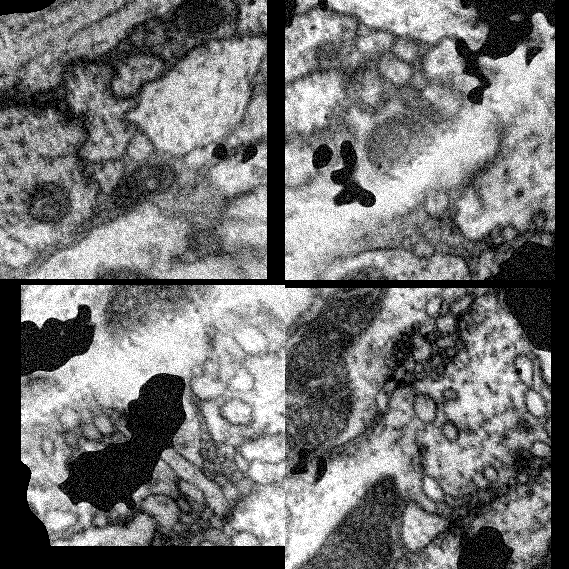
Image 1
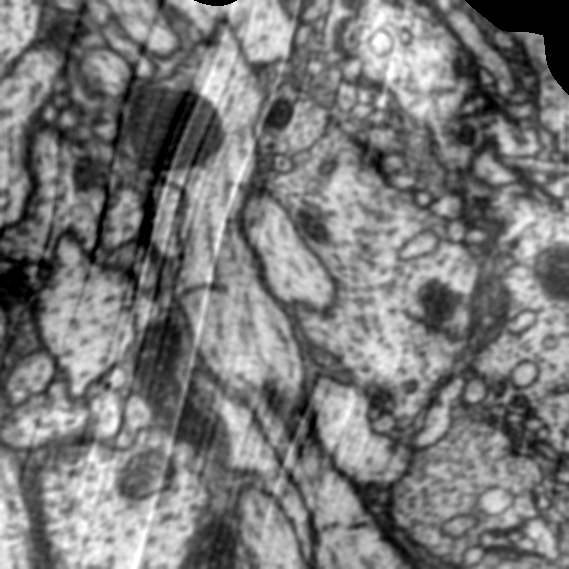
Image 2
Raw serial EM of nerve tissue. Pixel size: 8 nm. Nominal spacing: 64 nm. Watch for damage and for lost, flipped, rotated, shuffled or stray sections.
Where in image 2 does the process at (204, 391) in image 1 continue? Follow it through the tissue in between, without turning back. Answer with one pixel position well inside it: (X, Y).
(383, 423)

